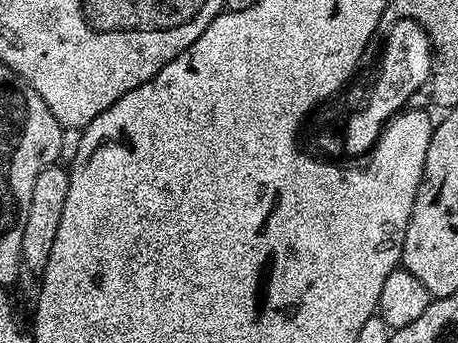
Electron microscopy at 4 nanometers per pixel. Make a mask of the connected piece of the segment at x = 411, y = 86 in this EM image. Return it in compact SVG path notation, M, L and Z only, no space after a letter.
M397 19L393 23L381 53L377 77L365 99L365 105L361 109L354 108L346 119L346 134L342 138L346 146L344 151L358 158L372 150L385 124L408 104L407 100L428 84L432 75L432 47L429 35L421 24L414 19Z

